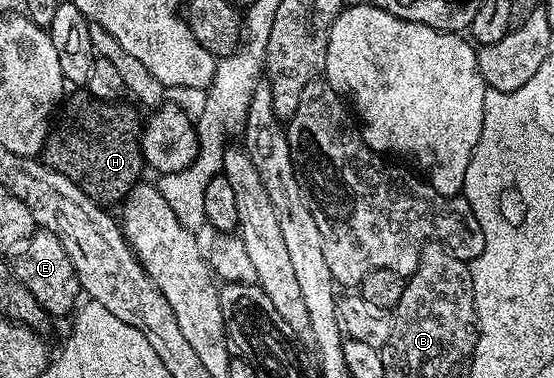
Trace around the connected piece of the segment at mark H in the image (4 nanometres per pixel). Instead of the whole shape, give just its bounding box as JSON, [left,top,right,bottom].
[40,92,144,208]

